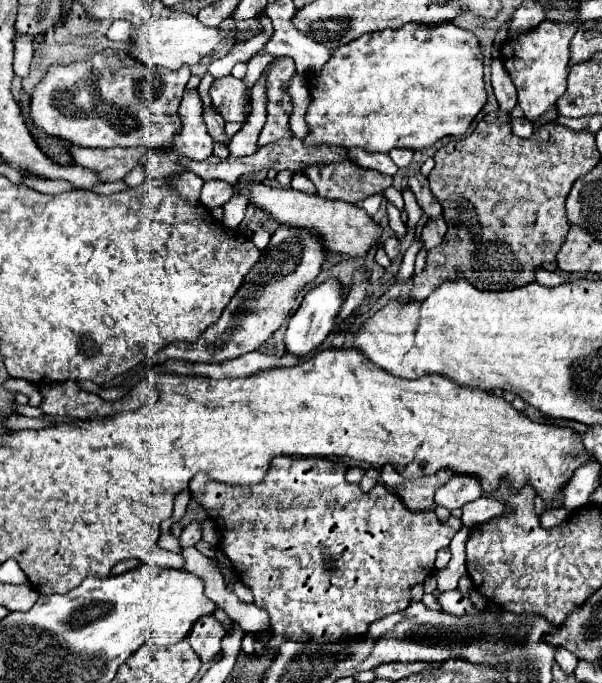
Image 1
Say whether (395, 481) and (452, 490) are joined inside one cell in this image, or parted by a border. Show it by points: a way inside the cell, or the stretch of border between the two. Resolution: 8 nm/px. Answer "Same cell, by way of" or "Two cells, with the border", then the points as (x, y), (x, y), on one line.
Two cells, with the border (435, 507), (435, 493), (442, 486), (444, 486), (444, 484), (446, 484), (446, 482), (450, 480), (450, 478), (453, 475)

